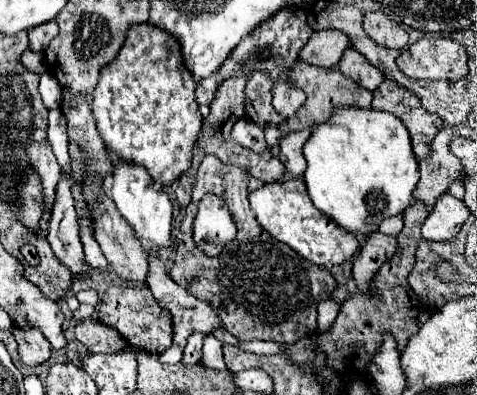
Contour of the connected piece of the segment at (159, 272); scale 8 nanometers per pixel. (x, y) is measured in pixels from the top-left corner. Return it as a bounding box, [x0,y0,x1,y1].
[147,252,223,364]

